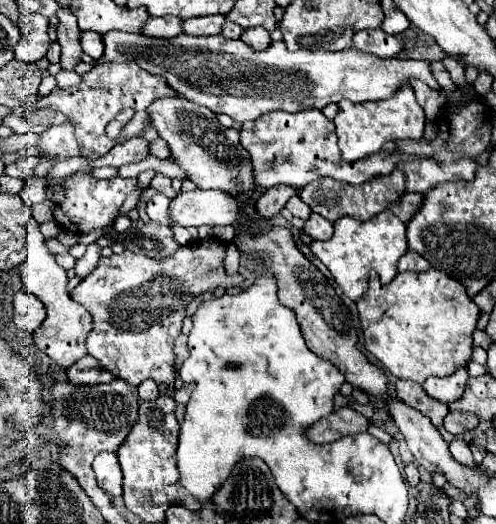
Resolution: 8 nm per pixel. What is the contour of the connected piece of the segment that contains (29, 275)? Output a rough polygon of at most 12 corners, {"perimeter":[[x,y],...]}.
{"perimeter":[[27,225],[25,287],[47,319],[35,345],[59,367],[87,355],[91,315],[67,293],[69,277]]}

